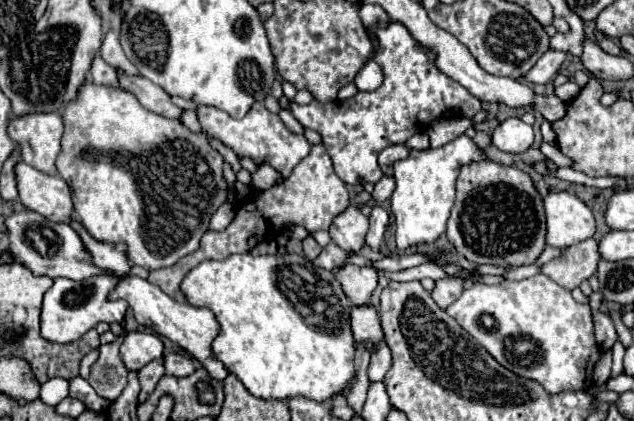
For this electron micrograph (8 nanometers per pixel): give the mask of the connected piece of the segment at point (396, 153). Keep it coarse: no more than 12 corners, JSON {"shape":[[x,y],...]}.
{"shape":[[388,145],[380,151],[378,163],[384,175],[392,175],[394,161],[406,159],[406,145]]}

